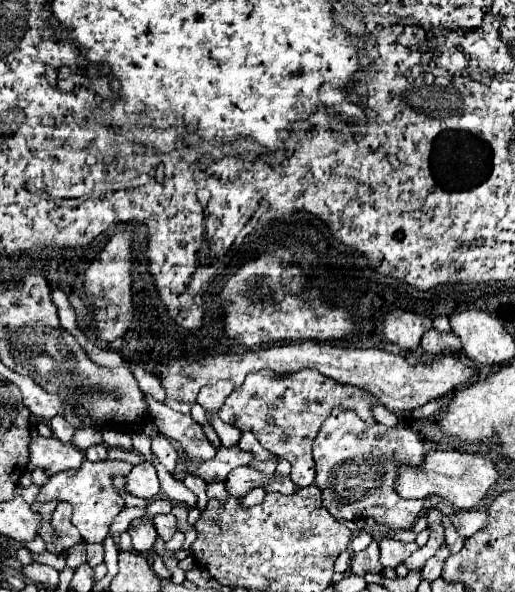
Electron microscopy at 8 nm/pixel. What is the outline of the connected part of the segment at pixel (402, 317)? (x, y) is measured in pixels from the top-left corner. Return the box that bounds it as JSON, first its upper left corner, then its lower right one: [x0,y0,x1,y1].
[385,309,433,353]

